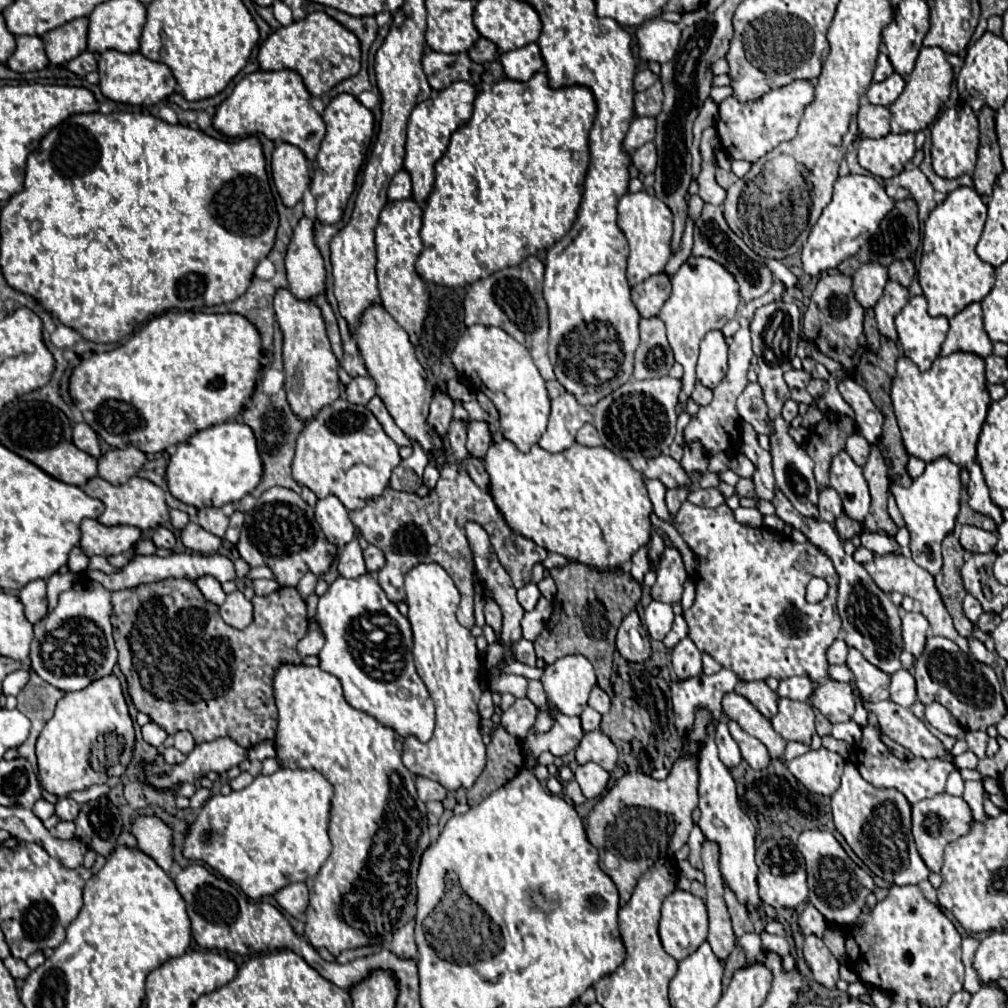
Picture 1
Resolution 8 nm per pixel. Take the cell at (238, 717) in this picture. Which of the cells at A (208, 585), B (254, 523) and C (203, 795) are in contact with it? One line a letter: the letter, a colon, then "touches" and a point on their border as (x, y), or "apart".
A: touches (204, 596)
B: touches (288, 586)
C: apart

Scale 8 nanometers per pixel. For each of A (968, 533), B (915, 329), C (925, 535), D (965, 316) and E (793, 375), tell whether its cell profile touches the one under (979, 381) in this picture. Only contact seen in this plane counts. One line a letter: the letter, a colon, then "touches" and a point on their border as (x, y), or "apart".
A: apart
B: touches (917, 366)
C: touches (947, 458)
D: touches (963, 352)
E: apart

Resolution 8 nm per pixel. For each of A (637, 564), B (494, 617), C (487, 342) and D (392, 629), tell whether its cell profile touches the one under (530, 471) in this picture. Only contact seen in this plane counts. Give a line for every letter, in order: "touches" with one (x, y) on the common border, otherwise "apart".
A: touches (635, 552)
B: apart
C: touches (517, 446)
D: apart

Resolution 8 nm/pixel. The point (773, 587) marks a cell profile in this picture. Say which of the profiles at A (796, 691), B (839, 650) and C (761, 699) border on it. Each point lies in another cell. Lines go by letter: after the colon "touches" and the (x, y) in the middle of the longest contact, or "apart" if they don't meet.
A: touches (809, 678)
B: touches (827, 649)
C: touches (752, 680)

